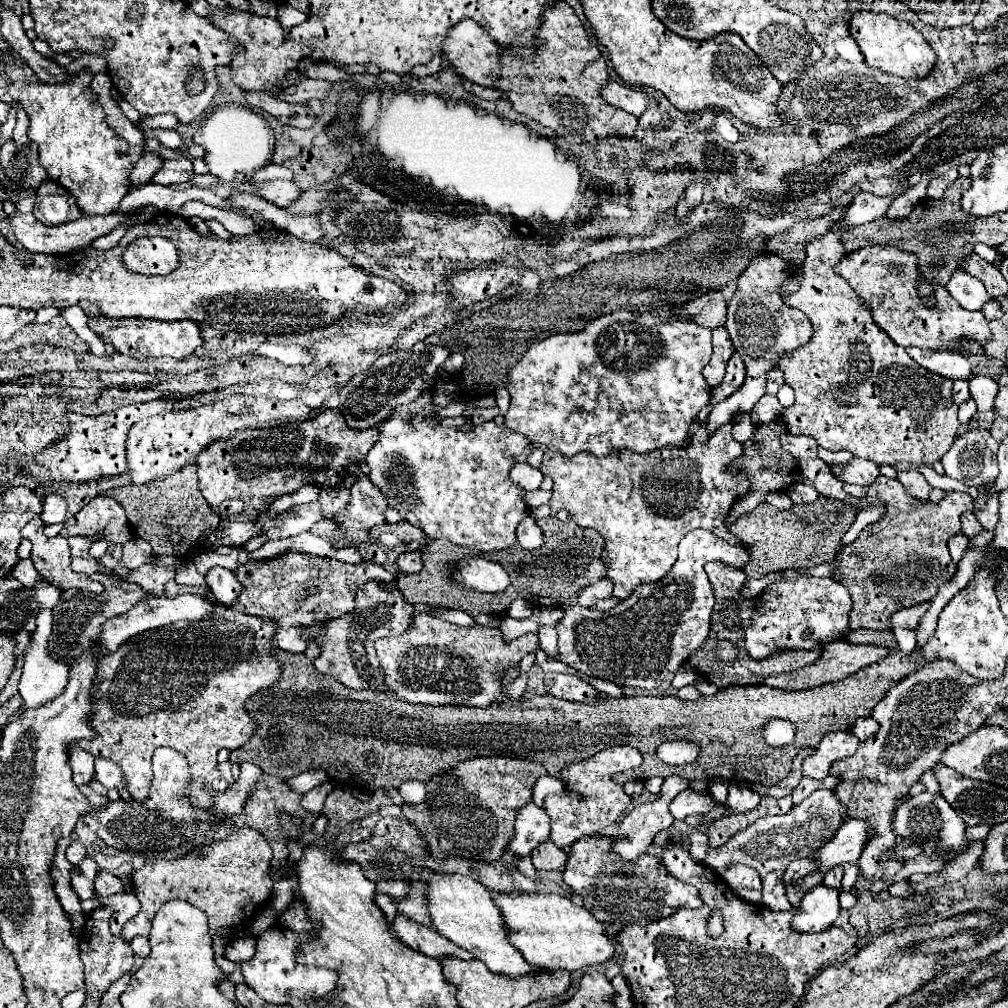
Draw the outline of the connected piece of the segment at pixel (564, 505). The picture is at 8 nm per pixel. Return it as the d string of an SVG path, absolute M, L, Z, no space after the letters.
M693 421L689 425L687 445L671 445L643 455L623 449L621 453L611 453L609 457L593 457L593 453L577 453L573 457L565 457L555 449L545 449L539 471L553 479L553 497L549 503L537 507L533 517L541 519L555 515L559 509L567 509L577 525L597 529L605 539L601 553L601 561L607 565L605 577L613 581L613 595L617 599L625 599L639 583L659 581L673 567L677 559L677 545L685 533L701 527L711 529L717 537L737 541L723 525L723 519L727 517L735 499L749 491L749 481L743 473L733 477L727 469L731 461L743 453L743 445L733 441L731 429L733 425L729 423L721 425L721 429L715 429L715 433L709 433L707 421Z

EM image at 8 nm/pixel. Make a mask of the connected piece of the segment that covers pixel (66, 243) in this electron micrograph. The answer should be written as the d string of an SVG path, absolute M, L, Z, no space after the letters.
M15 213L11 219L11 225L15 229L15 237L17 241L31 253L53 253L53 255L65 255L71 251L79 251L91 245L93 239L103 237L107 233L111 233L113 229L117 229L117 225L121 225L121 221L129 221L129 217L133 217L133 213L111 213L105 217L81 217L77 221L71 223L61 223L61 225L43 225L35 219L33 213Z

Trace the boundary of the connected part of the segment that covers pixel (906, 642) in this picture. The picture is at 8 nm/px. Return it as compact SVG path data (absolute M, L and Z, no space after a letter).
M893 629L893 633L897 637L897 643L901 647L901 653L911 653L917 647L915 631L909 631L909 629Z

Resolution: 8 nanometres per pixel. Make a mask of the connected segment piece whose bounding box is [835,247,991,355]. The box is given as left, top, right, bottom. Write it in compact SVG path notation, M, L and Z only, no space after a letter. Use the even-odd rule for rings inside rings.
M865 247L855 253L845 255L839 265L835 267L841 277L855 289L855 293L869 303L875 323L901 347L919 347L919 349L933 349L933 351L955 351L961 355L969 355L959 341L977 341L985 345L991 341L991 331L987 327L987 319L981 311L967 311L963 309L945 287L935 289L935 305L925 307L915 291L917 285L917 259L913 253L903 253L897 247L883 249L883 247ZM891 265L897 265L897 275L891 275Z

